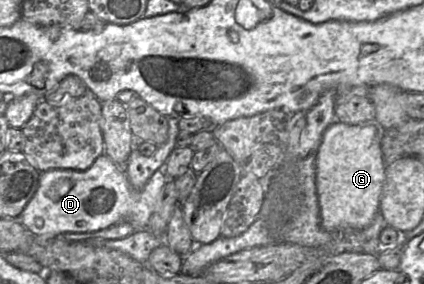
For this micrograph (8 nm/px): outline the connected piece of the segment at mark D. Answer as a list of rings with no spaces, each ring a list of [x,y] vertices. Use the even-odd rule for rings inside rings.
[[[106,154],[99,156],[87,170],[52,169],[43,171],[39,176],[38,188],[20,214],[19,221],[37,237],[57,237],[63,233],[93,232],[123,221],[130,223],[135,231],[148,230],[148,224],[155,212],[158,196],[165,184],[173,179],[167,174],[165,167],[166,163],[151,176],[140,190],[132,187],[125,171]]]

